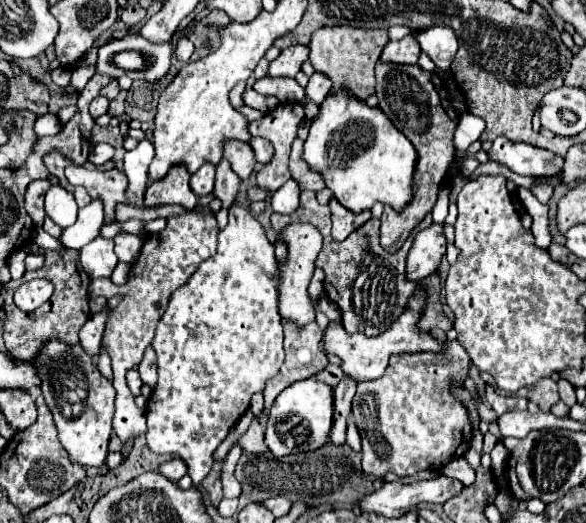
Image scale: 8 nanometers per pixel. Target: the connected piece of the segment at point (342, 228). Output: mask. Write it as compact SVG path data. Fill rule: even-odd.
M335 198L329 202L329 208L331 208L331 218L333 218L333 228L331 228L331 236L341 242L345 240L353 230L361 228L369 218L371 218L371 212L365 210L363 214L351 214L349 210L343 210L343 206L339 206L335 202Z

